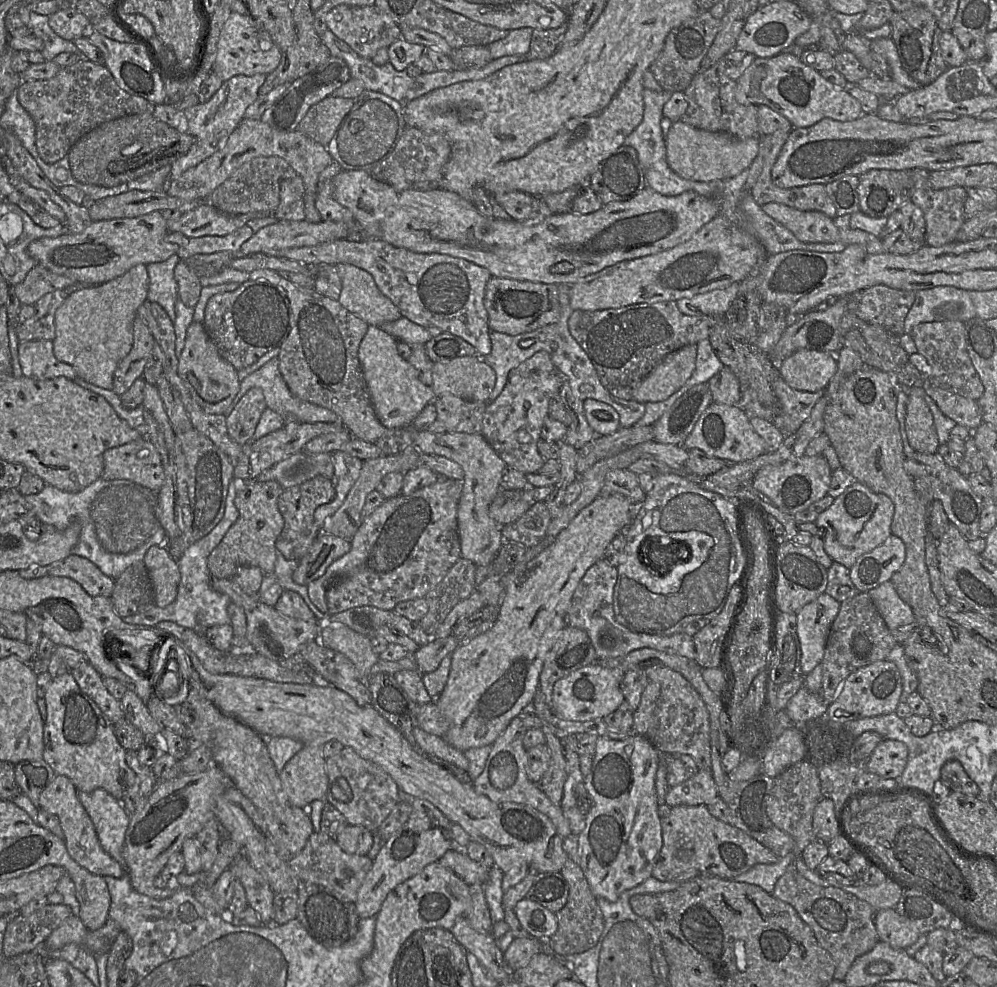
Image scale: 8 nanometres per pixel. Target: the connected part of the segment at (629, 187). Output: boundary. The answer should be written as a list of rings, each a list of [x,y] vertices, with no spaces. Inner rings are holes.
[[[621,145],[603,159],[587,179],[602,204],[628,200],[646,187],[636,150]]]

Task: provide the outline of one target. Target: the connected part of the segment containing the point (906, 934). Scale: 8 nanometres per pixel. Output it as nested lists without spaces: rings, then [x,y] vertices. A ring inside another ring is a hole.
[[[895,908],[877,911],[874,924],[879,940],[897,950],[906,950],[920,936],[917,928],[901,917]]]

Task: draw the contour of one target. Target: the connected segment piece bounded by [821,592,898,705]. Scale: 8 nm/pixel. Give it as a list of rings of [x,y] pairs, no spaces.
[[[866,592],[843,601],[828,635],[822,665],[821,695],[828,705],[835,700],[845,679],[858,668],[886,660],[897,645],[884,619]]]

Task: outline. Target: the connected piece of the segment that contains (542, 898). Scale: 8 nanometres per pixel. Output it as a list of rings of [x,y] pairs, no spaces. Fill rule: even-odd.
[[[560,872],[538,873],[526,898],[541,904],[553,913],[566,904],[569,894],[568,883]]]

